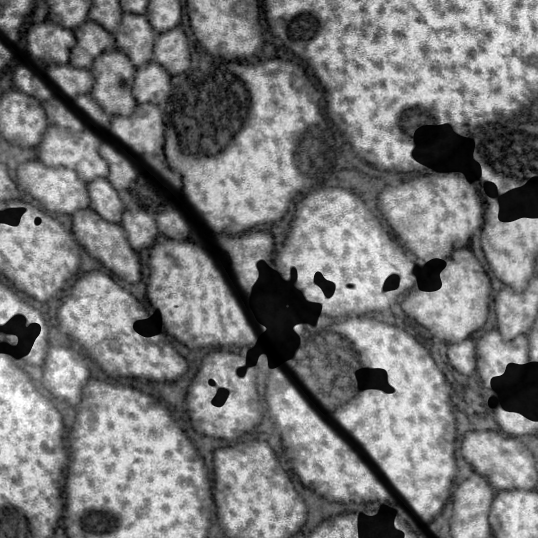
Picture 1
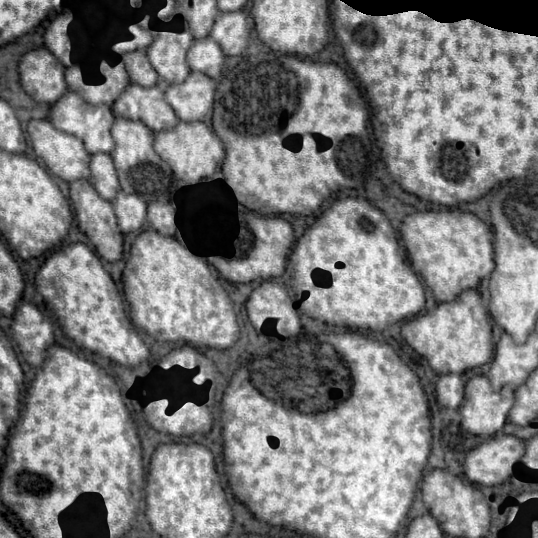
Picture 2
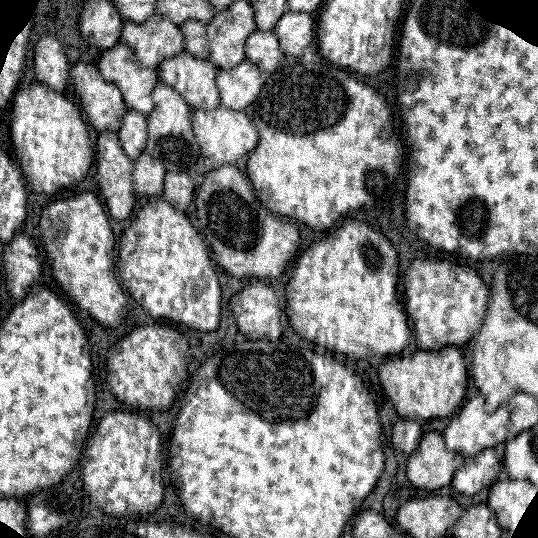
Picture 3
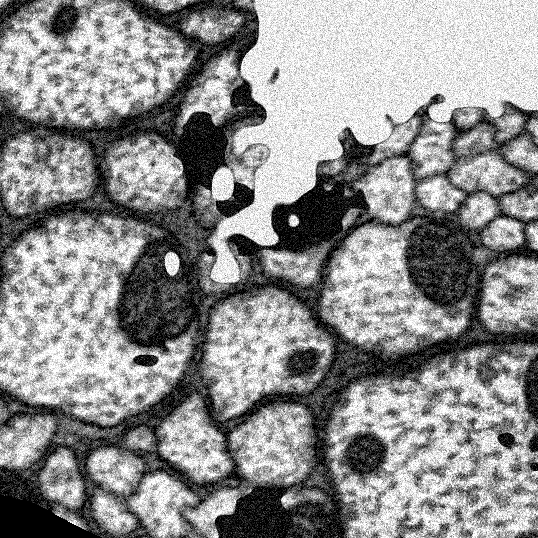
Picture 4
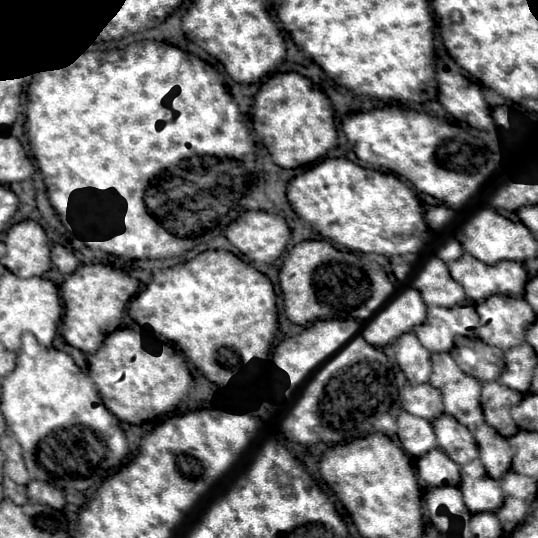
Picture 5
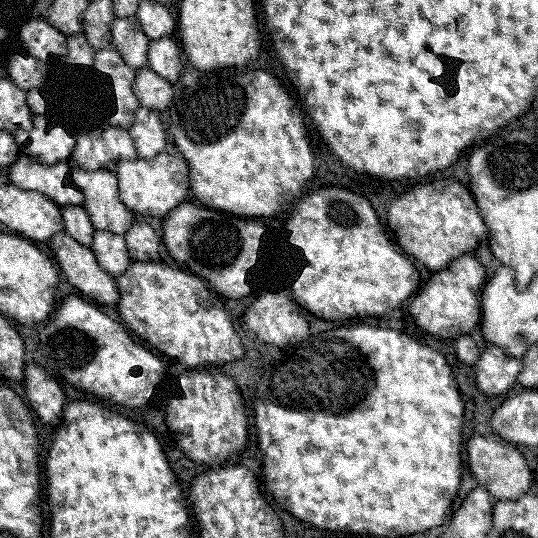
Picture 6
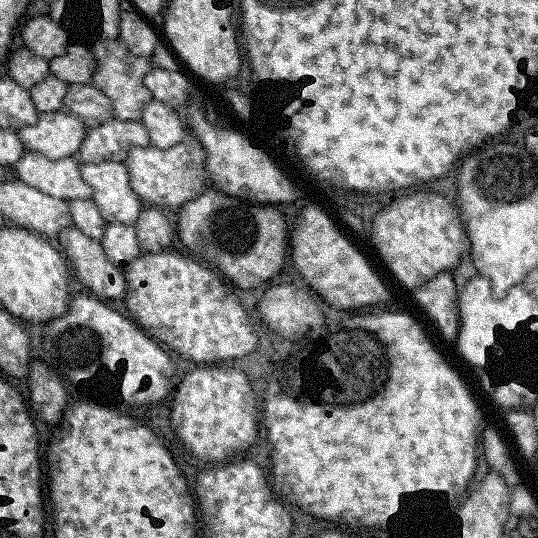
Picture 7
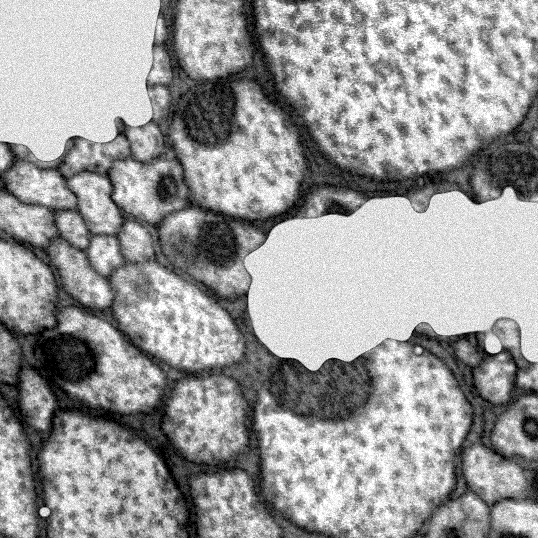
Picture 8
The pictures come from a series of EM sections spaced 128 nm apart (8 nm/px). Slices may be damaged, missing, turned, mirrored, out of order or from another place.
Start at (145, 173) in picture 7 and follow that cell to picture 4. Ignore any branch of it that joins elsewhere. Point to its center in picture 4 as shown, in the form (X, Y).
(386, 190)

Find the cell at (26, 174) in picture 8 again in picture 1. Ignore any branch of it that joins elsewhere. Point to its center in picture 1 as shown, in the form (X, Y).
(58, 148)

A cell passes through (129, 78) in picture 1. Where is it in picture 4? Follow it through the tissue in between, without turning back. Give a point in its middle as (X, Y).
(488, 171)

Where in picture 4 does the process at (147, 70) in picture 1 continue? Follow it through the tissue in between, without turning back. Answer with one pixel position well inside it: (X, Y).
(478, 209)

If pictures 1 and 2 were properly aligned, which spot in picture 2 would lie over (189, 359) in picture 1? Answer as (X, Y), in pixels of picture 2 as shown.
(155, 347)

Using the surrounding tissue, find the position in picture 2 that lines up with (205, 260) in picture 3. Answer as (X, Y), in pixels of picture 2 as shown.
(205, 278)

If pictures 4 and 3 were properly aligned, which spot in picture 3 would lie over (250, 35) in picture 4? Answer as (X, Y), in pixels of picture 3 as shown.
(37, 233)

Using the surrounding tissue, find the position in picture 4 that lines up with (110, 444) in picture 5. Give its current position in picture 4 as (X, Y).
(314, 503)

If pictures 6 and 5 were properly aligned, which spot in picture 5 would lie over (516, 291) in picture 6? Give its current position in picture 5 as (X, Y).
(33, 326)

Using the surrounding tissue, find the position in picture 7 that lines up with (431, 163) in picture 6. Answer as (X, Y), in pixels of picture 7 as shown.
(417, 174)

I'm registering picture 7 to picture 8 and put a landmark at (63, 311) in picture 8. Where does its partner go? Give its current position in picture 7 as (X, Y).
(72, 305)

